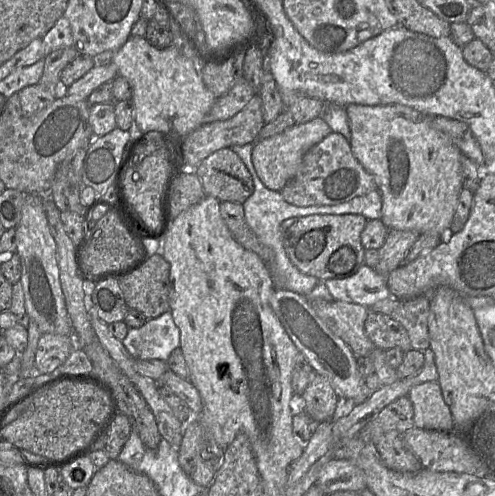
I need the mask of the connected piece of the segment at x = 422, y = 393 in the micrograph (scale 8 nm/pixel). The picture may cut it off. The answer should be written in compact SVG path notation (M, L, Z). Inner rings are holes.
M429 381L411 388L407 397L413 404L414 427L451 432L454 421L437 381Z

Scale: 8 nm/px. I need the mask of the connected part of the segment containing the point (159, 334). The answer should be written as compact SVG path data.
M170 311L157 318L148 319L139 328L129 328L122 344L133 359L167 361L171 352L180 346L180 331L175 325Z

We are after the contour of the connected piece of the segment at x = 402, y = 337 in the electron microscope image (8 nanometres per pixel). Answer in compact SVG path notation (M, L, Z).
M369 311L365 332L377 348L387 350L398 347L404 352L413 350L405 327L386 314Z

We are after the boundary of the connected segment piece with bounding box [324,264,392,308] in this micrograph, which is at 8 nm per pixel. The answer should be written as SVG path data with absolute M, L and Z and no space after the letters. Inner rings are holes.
M363 264L352 276L324 281L335 300L355 303L370 308L376 302L392 298L386 277Z

